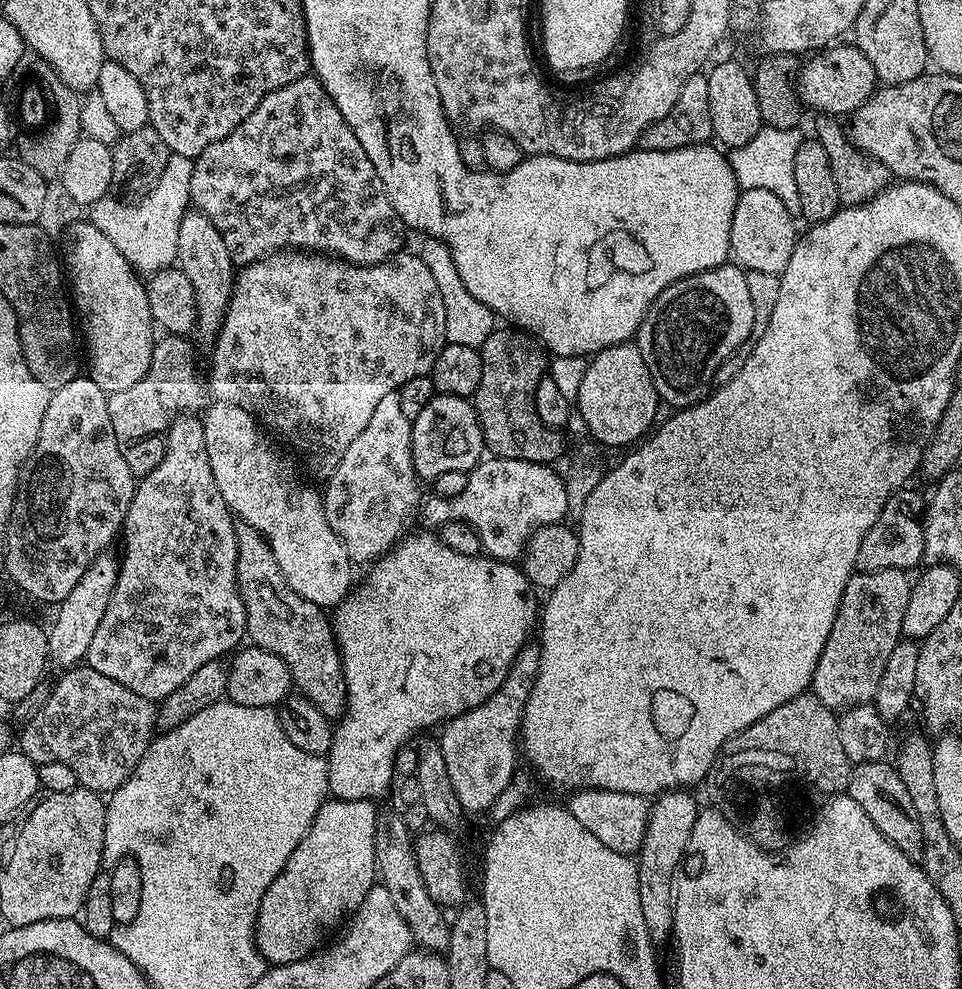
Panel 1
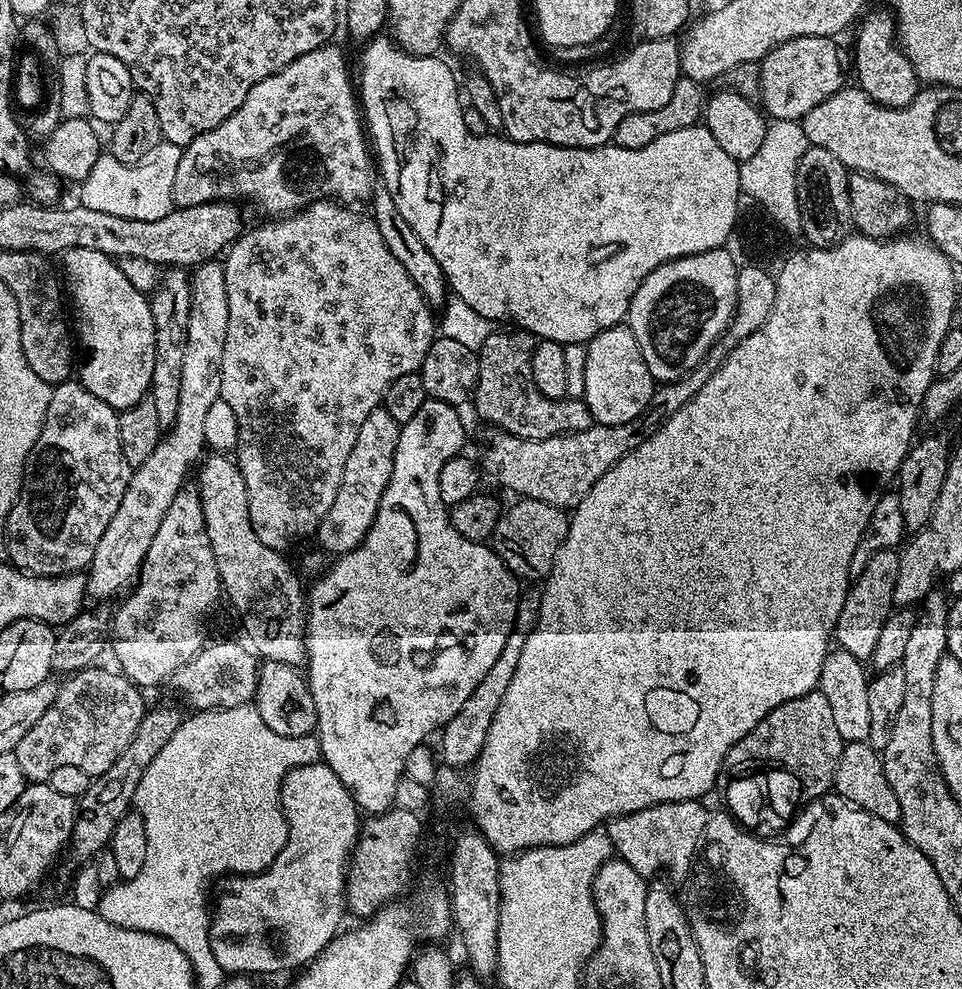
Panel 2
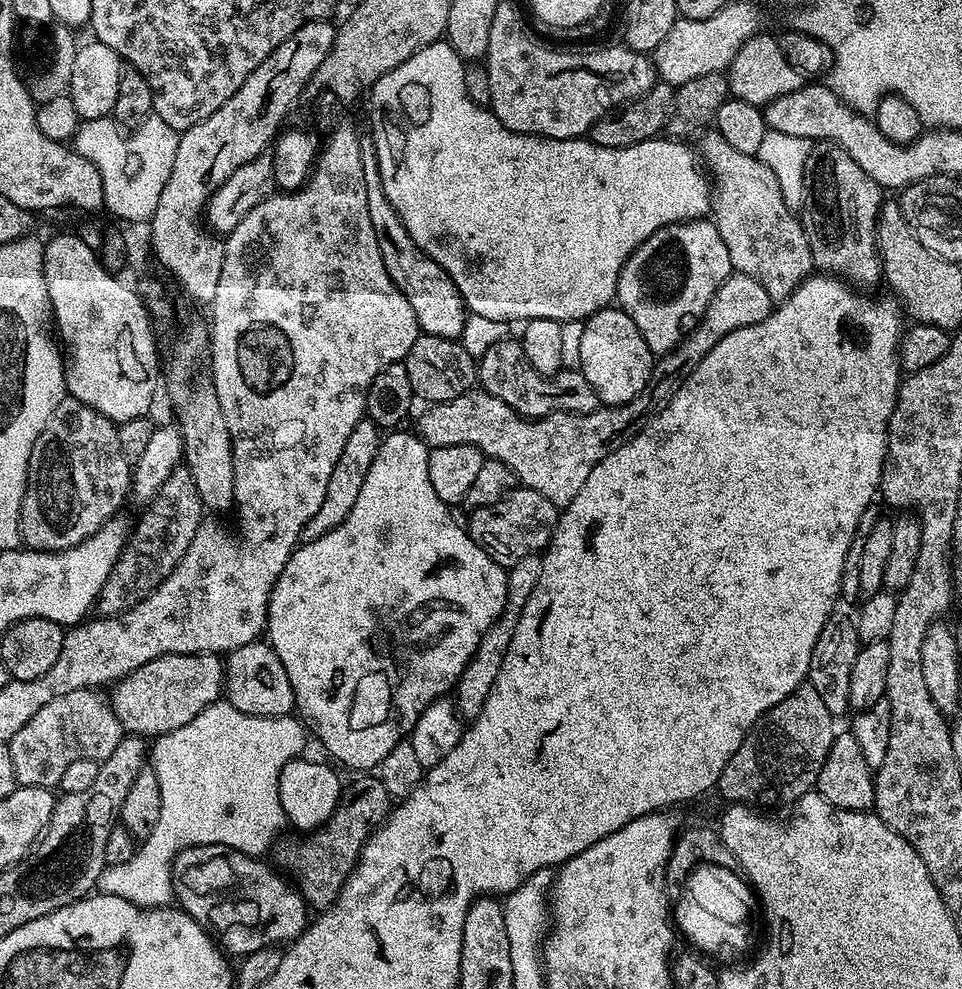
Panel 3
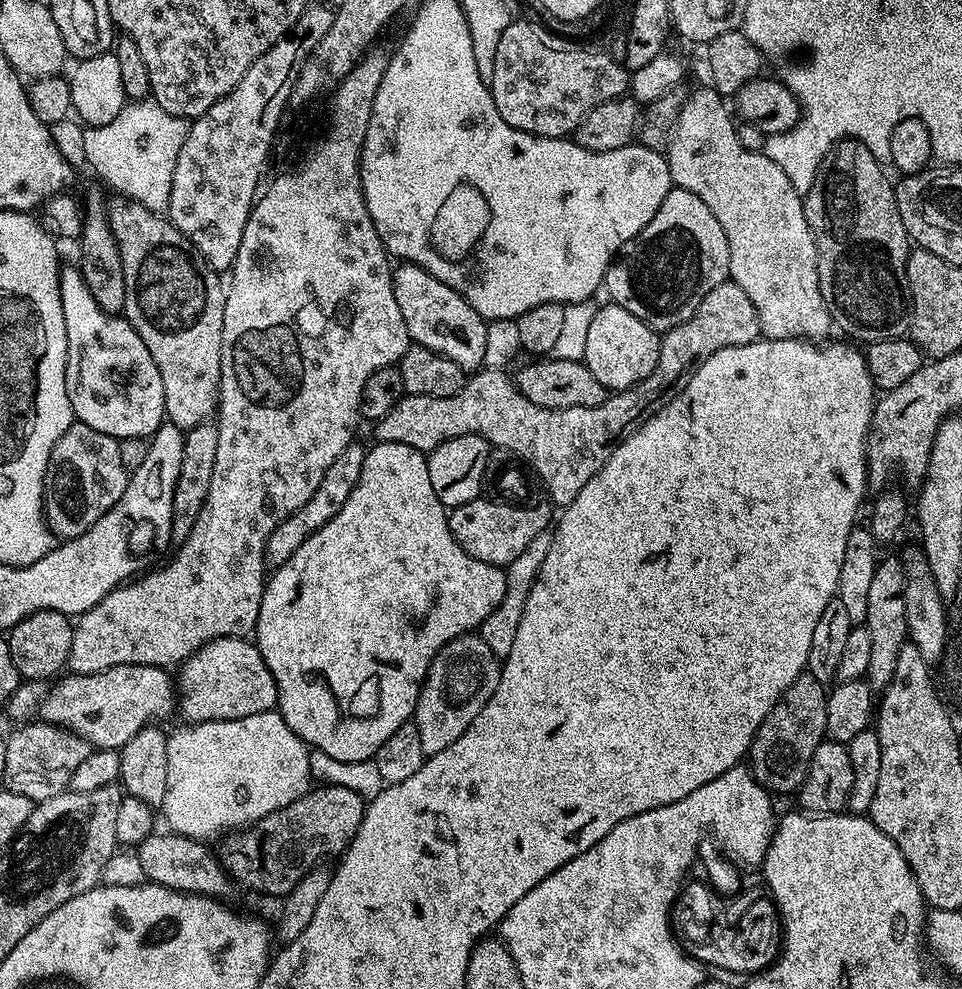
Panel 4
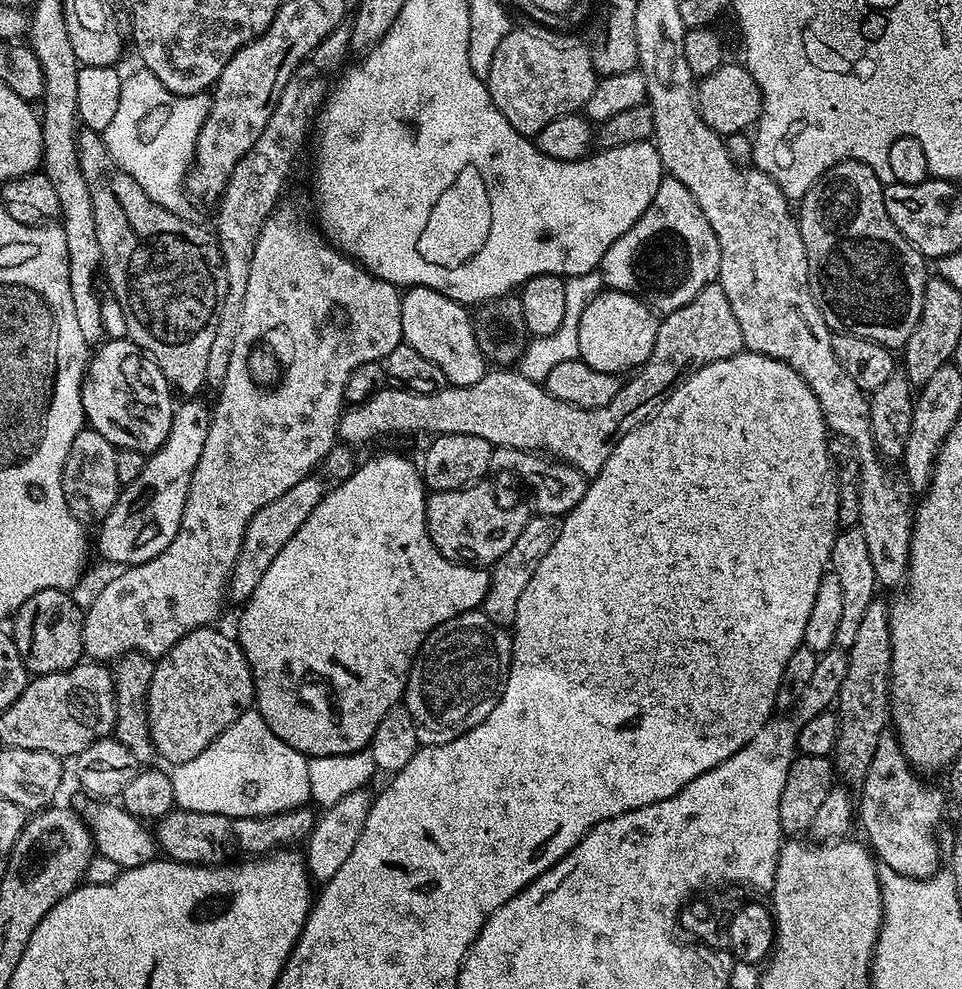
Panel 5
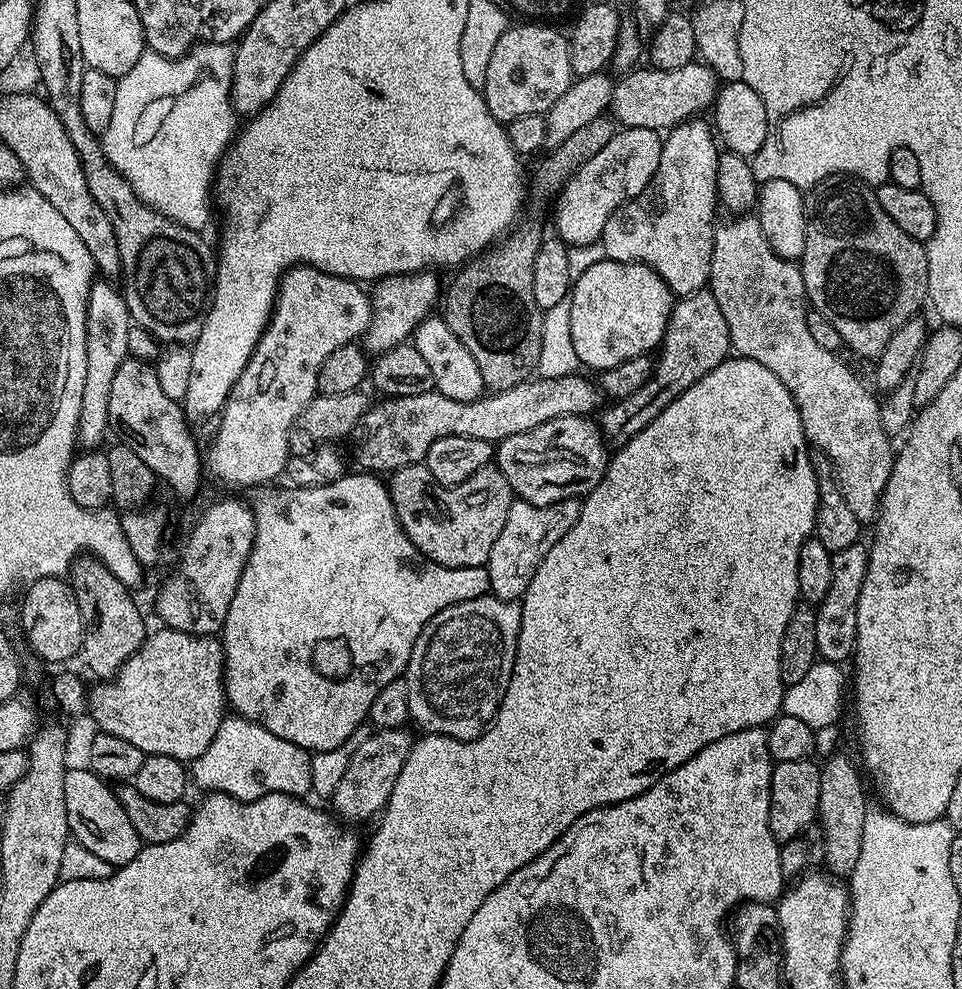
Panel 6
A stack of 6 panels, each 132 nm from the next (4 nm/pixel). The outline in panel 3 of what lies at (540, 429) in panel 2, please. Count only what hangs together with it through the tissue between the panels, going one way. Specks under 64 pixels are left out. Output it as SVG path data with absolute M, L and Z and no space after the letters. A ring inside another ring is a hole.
M516 338L502 339L494 343L486 354L482 354L478 359L478 384L483 391L494 394L494 398L502 398L506 406L530 420L538 420L555 412L590 414L595 408L601 407L590 382L586 382L579 370L561 370L552 376L543 376L534 370L534 366L530 366Z

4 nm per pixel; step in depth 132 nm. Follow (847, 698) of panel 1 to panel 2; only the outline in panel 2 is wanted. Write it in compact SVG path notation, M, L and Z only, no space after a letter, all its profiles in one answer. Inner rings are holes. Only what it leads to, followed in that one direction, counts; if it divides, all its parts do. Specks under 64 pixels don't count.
M895 548L878 550L870 562L866 562L866 570L858 574L848 585L846 602L842 606L842 614L838 614L835 643L859 660L871 661L874 646L878 643L882 626L886 626L886 618L894 610L894 584L897 581L900 552Z

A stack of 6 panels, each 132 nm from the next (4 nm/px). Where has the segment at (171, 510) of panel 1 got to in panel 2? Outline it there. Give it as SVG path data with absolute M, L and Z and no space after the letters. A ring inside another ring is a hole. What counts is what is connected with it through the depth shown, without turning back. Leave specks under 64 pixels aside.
M169 267L160 277L155 292L151 293L150 303L152 317L154 318L154 374L152 375L152 387L150 399L154 402L154 411L158 413L158 422L161 429L172 427L174 418L178 414L178 397L182 386L182 357L186 351L186 322L190 318L190 294L192 282L189 273L183 268ZM181 490L174 502L170 502L170 510L166 510L166 518L162 518L162 526L158 526L158 534L154 534L150 550L146 550L146 558L127 593L129 596L120 605L115 605L112 614L110 652L116 655L122 675L141 690L156 688L163 680L165 683L178 669L186 666L190 658L204 649L210 640L208 615L222 600L218 562L214 562L210 534L206 534L200 494L196 490L188 491Z

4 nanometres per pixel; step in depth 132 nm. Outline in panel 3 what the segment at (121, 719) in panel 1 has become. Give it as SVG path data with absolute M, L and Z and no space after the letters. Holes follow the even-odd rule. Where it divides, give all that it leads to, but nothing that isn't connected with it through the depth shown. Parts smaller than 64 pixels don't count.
M95 688L70 690L54 702L46 702L14 738L6 743L10 750L10 762L14 762L14 778L19 786L42 786L55 789L62 773L73 764L83 760L105 760L114 754L114 746L123 740L124 727L112 709L111 699Z

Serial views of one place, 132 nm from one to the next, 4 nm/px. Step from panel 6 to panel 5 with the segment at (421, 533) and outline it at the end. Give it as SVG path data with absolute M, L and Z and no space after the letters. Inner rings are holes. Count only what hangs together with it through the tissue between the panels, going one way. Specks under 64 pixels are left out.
M488 482L441 492L429 491L424 502L426 526L436 549L447 560L473 566L495 564L514 542L518 542L518 534L522 534L530 515L529 509L525 508L503 508Z

